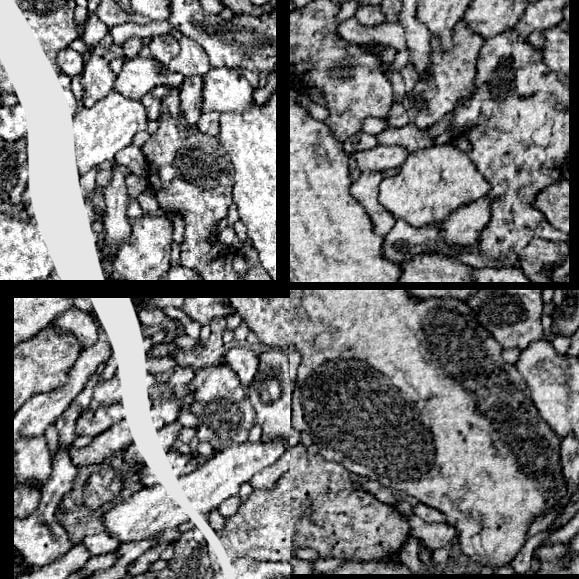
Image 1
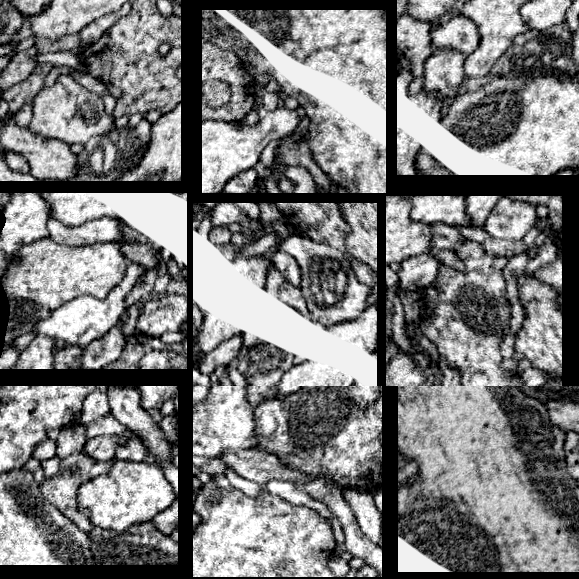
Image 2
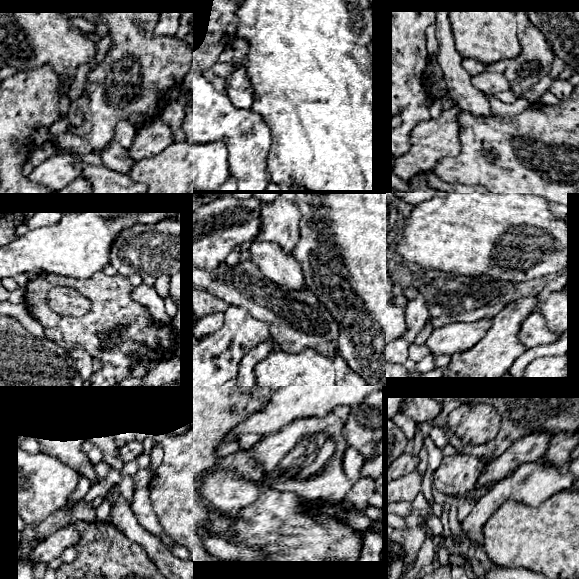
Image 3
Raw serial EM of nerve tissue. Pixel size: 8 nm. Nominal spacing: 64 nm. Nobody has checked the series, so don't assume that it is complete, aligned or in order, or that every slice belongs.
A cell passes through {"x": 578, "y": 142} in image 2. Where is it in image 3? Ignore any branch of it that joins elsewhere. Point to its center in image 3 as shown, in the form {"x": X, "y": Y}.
{"x": 504, "y": 232}

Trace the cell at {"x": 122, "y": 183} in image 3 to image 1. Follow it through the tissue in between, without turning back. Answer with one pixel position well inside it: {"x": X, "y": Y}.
{"x": 139, "y": 75}

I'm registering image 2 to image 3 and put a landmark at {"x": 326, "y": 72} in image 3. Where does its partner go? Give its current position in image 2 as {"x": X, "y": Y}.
{"x": 364, "y": 70}

